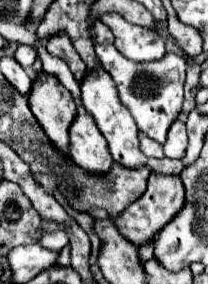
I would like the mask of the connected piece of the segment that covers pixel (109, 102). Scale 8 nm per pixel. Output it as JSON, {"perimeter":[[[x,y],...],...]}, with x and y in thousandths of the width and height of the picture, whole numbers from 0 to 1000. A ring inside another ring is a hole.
{"perimeter":[[[466,232],[457,246],[418,246],[418,268],[389,296],[389,359],[399,359],[399,380],[418,387],[418,401],[438,401],[447,423],[466,430],[466,451],[505,479],[505,493],[524,507],[524,528],[534,528],[534,549],[563,577],[582,577],[601,592],[707,585],[745,613],[832,613],[832,620],[870,613],[870,599],[880,599],[870,563],[745,563],[745,556],[707,556],[678,535],[668,479],[659,479],[668,472],[659,437],[639,430],[639,408],[620,401],[620,387],[582,366],[582,352],[563,338],[563,310],[553,310],[534,268],[486,232]]]}

